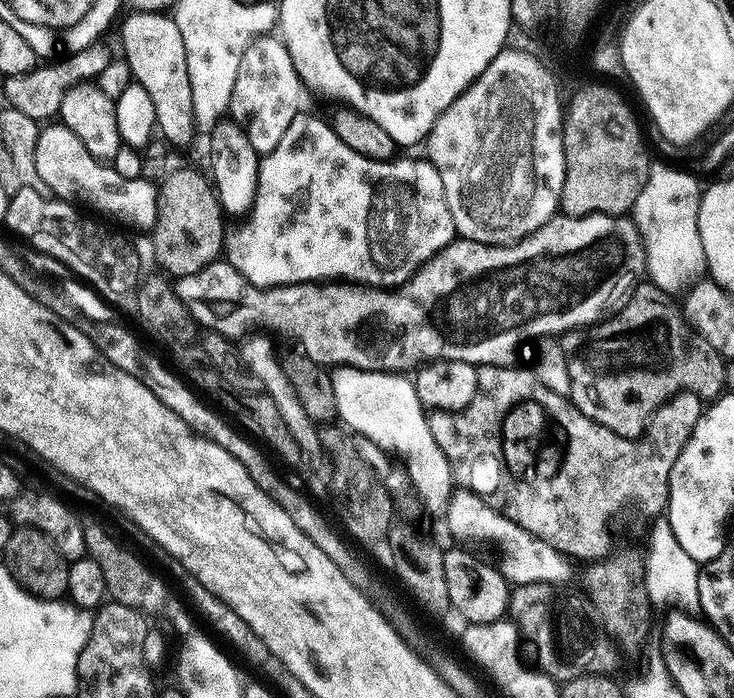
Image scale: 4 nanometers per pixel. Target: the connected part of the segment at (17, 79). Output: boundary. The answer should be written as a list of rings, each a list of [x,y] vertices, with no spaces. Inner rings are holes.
[[[95,40],[92,41],[90,46],[83,48],[80,52],[75,53],[67,60],[69,60],[68,65],[60,64],[64,62],[58,62],[55,63],[58,64],[56,66],[44,66],[28,74],[26,72],[5,77],[2,82],[4,83],[5,103],[9,107],[21,111],[22,114],[29,115],[30,118],[34,118],[37,122],[44,122],[53,119],[59,113],[63,96],[70,87],[80,81],[91,81],[92,79],[95,79],[96,77],[94,76],[102,73],[109,66],[110,50],[104,43],[102,43],[102,40]]]

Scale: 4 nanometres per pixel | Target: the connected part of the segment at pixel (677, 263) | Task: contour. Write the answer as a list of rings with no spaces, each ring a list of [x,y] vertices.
[[[653,163],[649,167],[646,186],[642,186],[642,194],[638,194],[630,216],[644,244],[647,279],[663,292],[677,294],[705,279],[708,270],[706,254],[702,250],[702,234],[698,234],[702,184],[690,173],[680,168],[671,168],[671,163],[660,163]]]

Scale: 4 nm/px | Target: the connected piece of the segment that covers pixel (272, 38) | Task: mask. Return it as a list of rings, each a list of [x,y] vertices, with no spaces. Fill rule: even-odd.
[[[275,35],[260,36],[253,40],[242,54],[238,73],[231,91],[228,112],[231,117],[248,118],[246,131],[258,154],[269,152],[278,144],[290,122],[299,112],[305,111],[311,95],[294,70],[293,59],[283,41]]]

